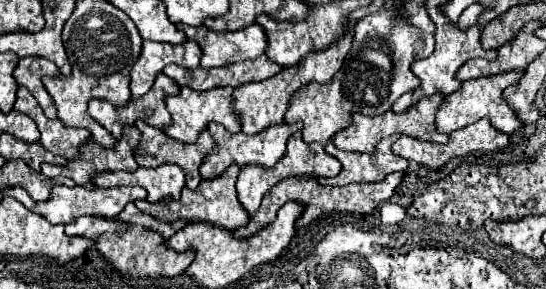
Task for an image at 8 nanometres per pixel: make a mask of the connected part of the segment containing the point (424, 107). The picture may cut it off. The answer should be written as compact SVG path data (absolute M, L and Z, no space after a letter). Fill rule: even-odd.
M434 94L434 98L424 98L418 106L412 106L410 110L402 112L402 114L394 114L392 110L388 110L386 114L382 116L364 116L364 114L354 114L354 124L348 126L346 130L340 130L336 136L334 136L334 146L338 150L344 150L344 152L362 152L362 154L374 154L376 152L376 144L382 140L382 138L388 138L392 134L402 134L402 136L412 136L412 138L418 138L418 140L424 140L424 142L436 142L436 144L444 144L448 140L446 134L440 134L436 130L436 112L440 108L442 100Z

